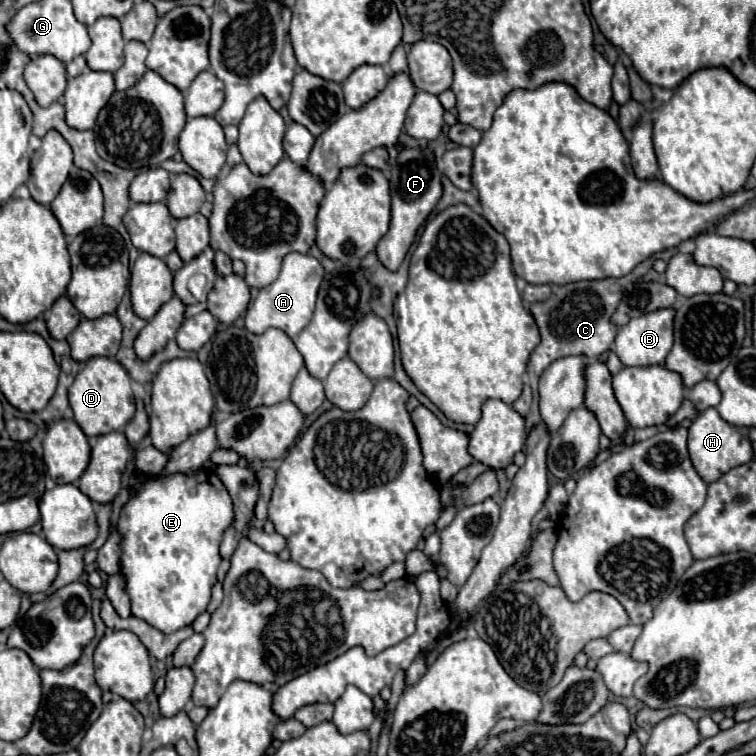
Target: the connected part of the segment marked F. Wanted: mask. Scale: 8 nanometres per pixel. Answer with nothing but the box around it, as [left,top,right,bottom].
[377,146,441,272]

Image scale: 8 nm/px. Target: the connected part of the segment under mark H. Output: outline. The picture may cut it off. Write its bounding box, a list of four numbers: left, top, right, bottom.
[689,408,753,484]

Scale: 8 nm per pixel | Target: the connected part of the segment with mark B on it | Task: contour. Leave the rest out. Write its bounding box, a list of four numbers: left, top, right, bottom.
[613,308,673,366]

